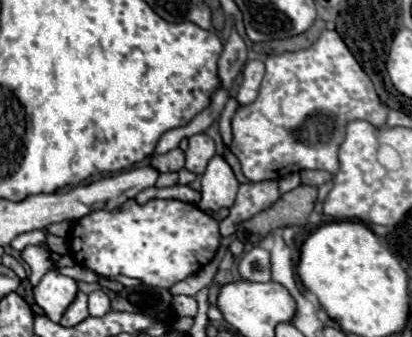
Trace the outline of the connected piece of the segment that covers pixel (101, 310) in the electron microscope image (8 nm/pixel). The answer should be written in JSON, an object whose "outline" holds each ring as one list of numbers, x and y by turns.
{"outline":[[103,290,89,294,89,314,91,316,105,316,109,310,111,310,111,302]]}

